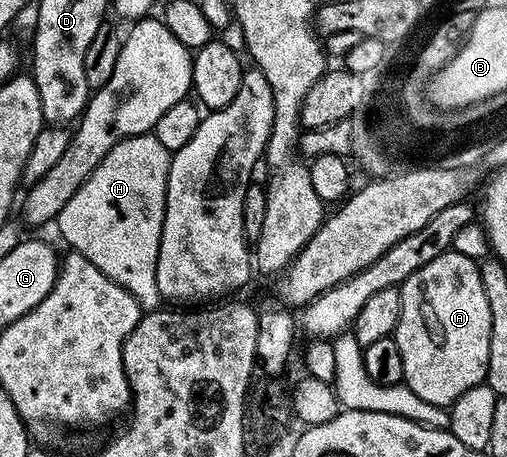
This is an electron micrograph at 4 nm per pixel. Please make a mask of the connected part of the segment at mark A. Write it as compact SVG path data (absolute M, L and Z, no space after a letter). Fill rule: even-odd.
M451 250L443 252L438 258L426 262L410 278L399 285L400 317L394 333L398 351L402 356L403 383L422 402L447 409L466 390L485 383L488 379L490 362L490 302L486 302L486 290L482 286L480 264Z

